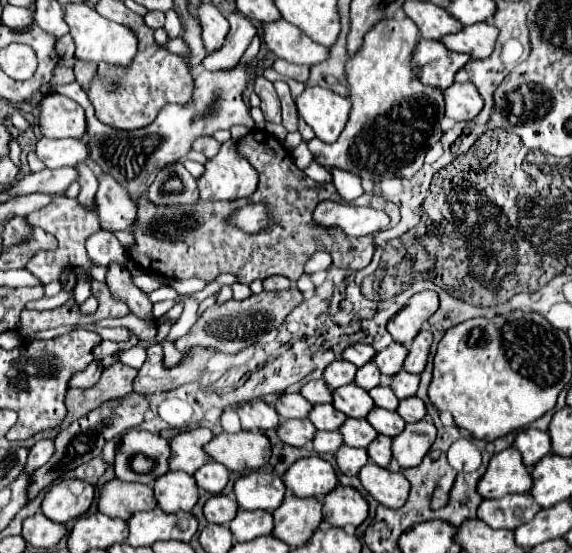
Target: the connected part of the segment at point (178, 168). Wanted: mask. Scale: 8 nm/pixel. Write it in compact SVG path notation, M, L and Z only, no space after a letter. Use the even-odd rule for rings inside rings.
M173 162L171 166L165 166L163 170L159 170L157 178L147 190L147 198L153 200L155 204L197 202L199 200L197 182L181 162Z

